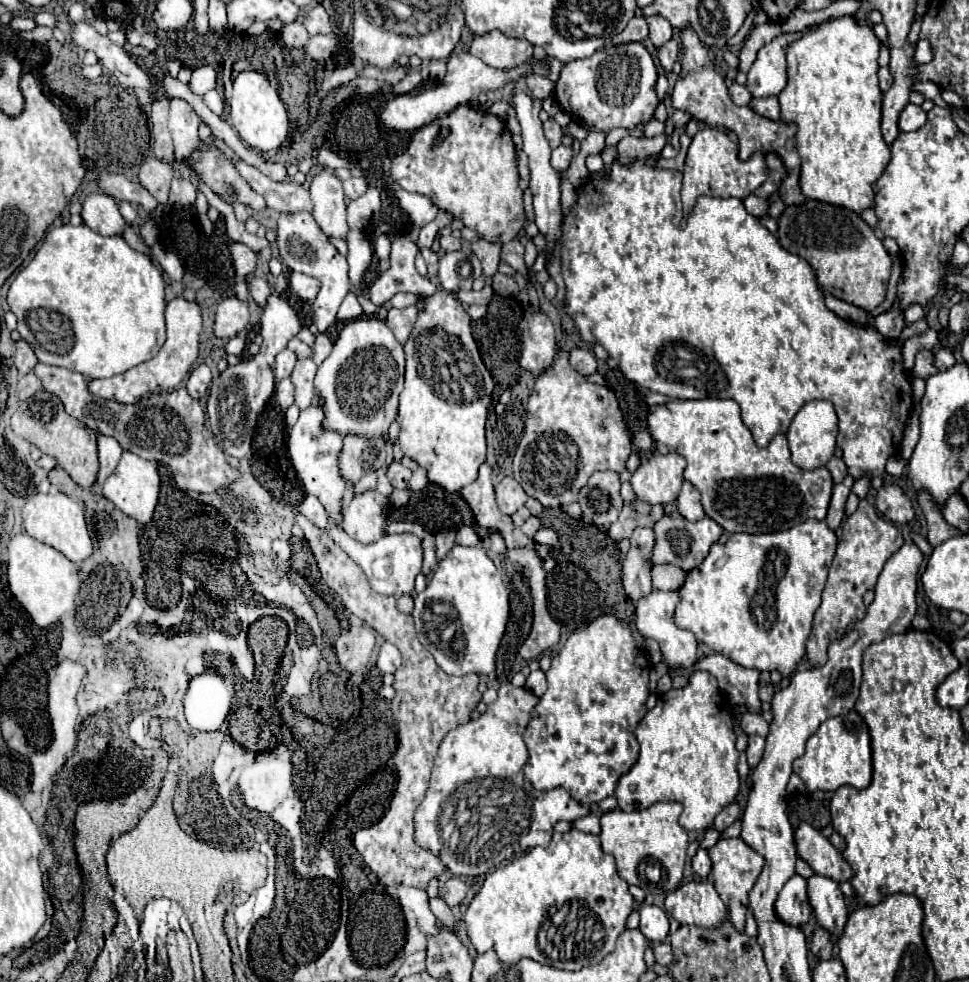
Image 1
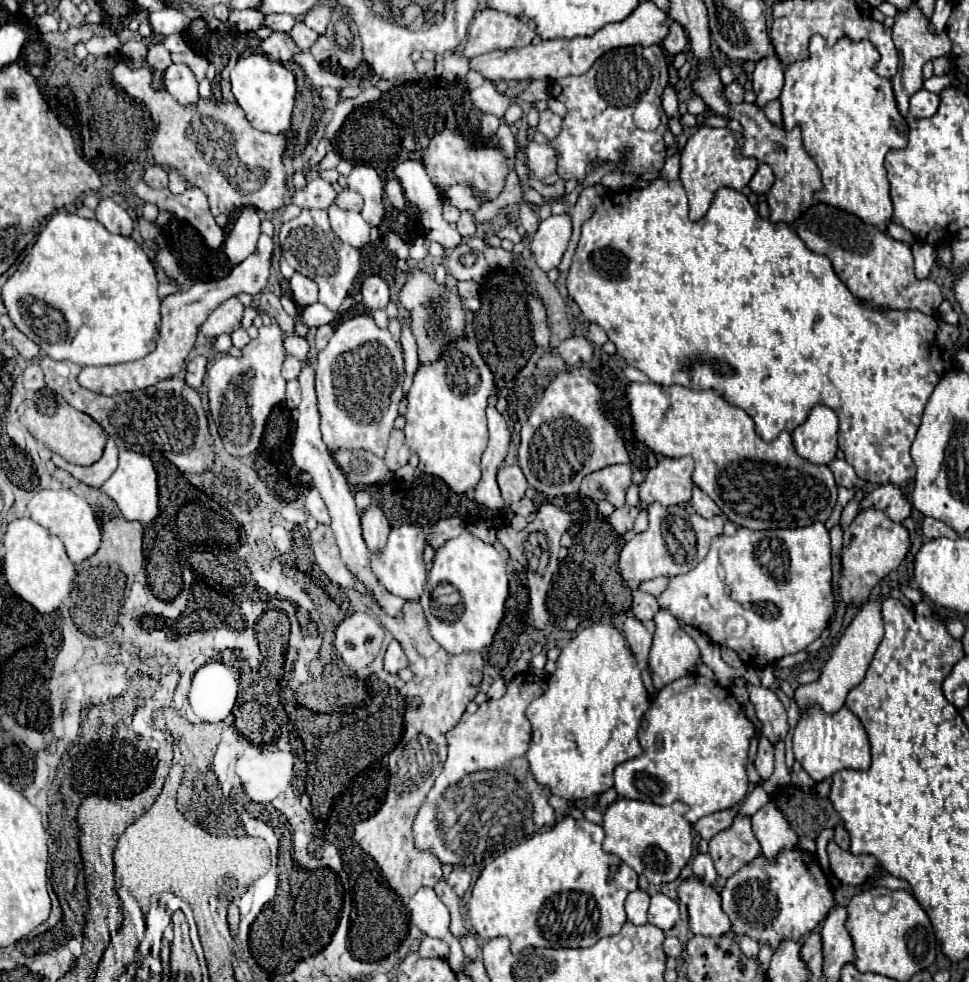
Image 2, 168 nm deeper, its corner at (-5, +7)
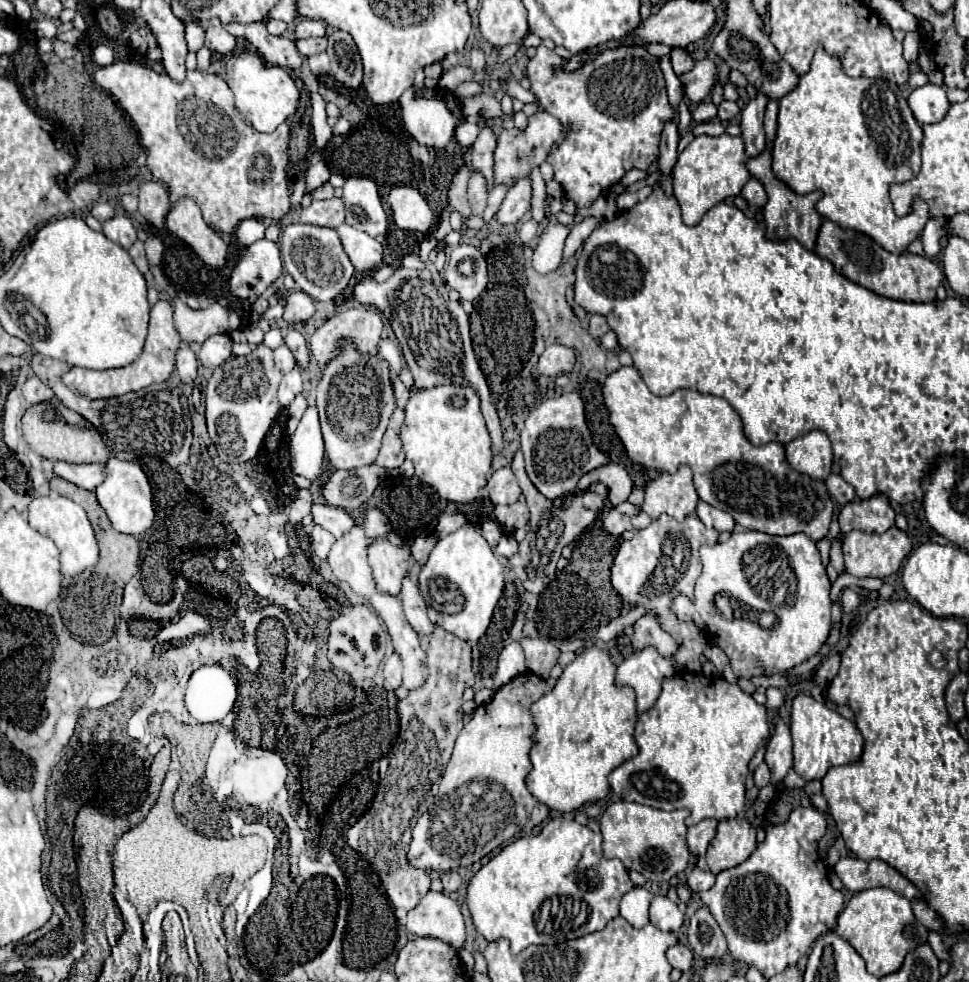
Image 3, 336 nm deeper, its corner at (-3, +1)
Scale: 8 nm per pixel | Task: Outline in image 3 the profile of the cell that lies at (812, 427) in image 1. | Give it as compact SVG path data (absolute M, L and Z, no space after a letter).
M812 430L786 444L786 460L798 472L826 480L832 470L832 446L828 434Z

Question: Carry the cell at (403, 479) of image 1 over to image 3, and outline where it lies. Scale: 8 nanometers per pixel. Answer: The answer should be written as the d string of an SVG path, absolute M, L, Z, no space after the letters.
M396 408L394 414L392 414L392 420L390 420L390 426L384 434L380 454L376 458L376 464L386 468L386 470L400 468L402 462L404 462L404 450L402 450L402 442L400 442L402 422L404 422L404 412L400 408Z

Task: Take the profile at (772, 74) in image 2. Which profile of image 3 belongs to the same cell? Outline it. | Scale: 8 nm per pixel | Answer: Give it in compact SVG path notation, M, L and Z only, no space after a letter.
M758 92L756 98L750 100L750 104L742 110L742 118L740 118L740 128L742 128L742 138L746 142L746 154L748 156L756 156L764 150L766 146L766 138L764 138L764 110L768 104L768 96Z

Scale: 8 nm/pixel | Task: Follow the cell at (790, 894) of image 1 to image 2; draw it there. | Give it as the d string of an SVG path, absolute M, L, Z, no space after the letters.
M798 846L780 850L774 862L760 854L750 864L742 866L720 888L720 902L730 918L730 930L736 936L748 936L760 944L770 944L772 950L786 938L802 940L802 936L810 934L836 906L834 890L818 864L818 856Z

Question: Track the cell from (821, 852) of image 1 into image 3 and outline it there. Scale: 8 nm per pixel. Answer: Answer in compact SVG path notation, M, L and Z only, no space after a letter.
M848 856L848 858L840 858L836 862L834 872L842 880L844 888L848 888L850 892L886 886L886 888L894 890L896 894L902 894L908 900L912 900L916 896L922 898L922 894L910 880L906 880L900 872L896 872L892 866L888 866L882 860L866 862L866 860Z

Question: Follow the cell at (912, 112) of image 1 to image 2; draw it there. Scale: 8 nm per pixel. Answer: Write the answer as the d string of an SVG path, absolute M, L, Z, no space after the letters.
M920 88L910 98L910 116L912 118L930 118L936 114L940 104L940 96L934 92L928 92L926 88Z

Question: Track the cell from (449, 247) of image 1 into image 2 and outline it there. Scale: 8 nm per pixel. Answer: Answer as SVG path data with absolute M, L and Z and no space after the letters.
M466 210L460 214L460 220L458 220L458 232L464 236L464 238L472 238L476 234L476 220L474 220L474 212Z

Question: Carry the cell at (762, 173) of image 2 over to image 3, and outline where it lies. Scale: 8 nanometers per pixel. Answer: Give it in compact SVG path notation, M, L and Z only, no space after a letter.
M750 178L750 182L742 188L742 198L750 204L750 206L764 206L766 204L766 190L762 186L762 182L758 182L758 178Z

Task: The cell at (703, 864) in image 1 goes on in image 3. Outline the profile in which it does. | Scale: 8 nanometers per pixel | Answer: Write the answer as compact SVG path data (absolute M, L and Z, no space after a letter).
M694 868L686 882L692 888L692 892L706 892L706 890L710 890L710 886L714 886L714 880L716 880L716 876L712 872Z

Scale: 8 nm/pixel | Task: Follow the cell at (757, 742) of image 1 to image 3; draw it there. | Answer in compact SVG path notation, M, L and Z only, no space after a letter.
M762 762L756 770L754 770L754 782L758 788L764 788L770 784L770 770L766 766L766 762Z

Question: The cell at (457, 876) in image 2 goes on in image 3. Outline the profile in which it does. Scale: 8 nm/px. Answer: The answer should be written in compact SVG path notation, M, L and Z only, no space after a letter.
M450 870L450 872L444 872L444 874L442 874L442 884L444 884L444 892L446 892L446 894L452 894L452 892L456 892L456 890L460 888L462 878L460 878L458 872Z

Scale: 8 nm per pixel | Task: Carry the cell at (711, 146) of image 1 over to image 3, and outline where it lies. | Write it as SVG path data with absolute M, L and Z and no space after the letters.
M722 134L716 138L698 136L678 154L678 162L672 168L672 182L674 196L682 208L682 220L686 222L686 226L696 226L712 206L740 194L742 186L750 180L746 160L748 156L744 150L744 140L730 134Z

